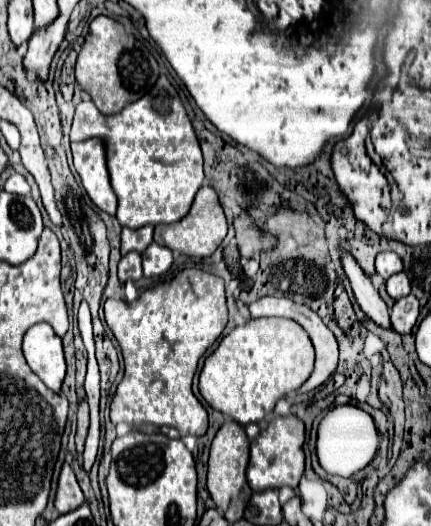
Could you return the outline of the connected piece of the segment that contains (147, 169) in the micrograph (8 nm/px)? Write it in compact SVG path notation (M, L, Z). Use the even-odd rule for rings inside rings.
M164 75L156 81L156 85L160 85L156 93L146 93L140 101L126 105L126 109L122 109L118 115L112 115L112 117L102 115L92 101L82 101L76 107L72 129L70 129L70 141L84 141L90 137L106 139L110 181L118 195L116 219L120 221L122 227L128 227L128 229L180 221L190 211L194 195L202 187L202 181L204 181L200 143L188 119L184 103L180 101L178 91L170 85L170 81Z

